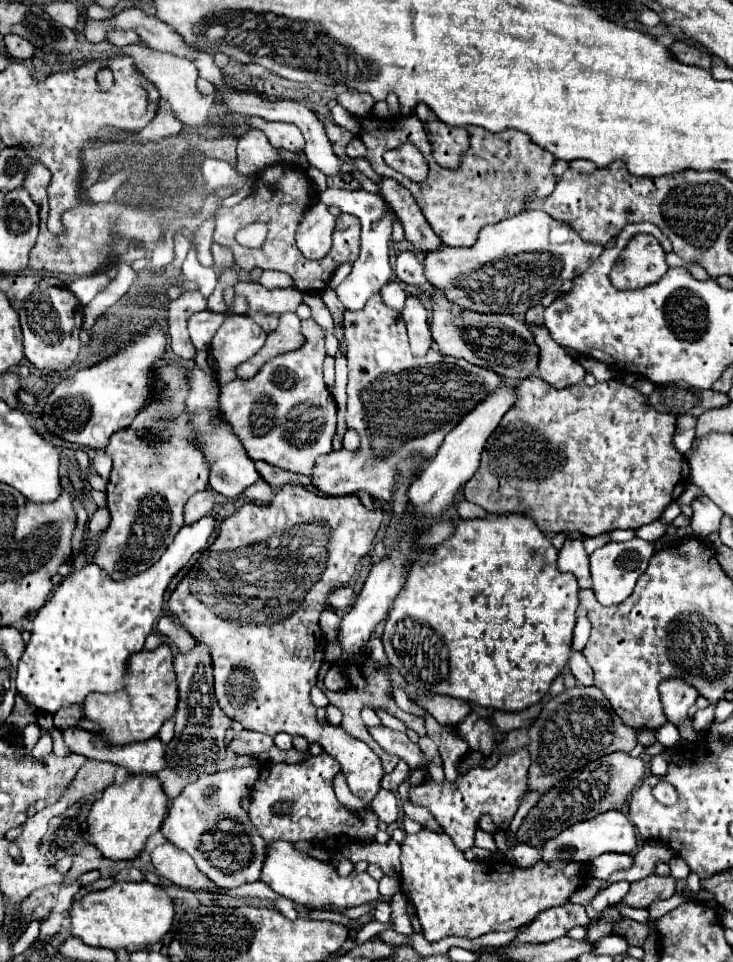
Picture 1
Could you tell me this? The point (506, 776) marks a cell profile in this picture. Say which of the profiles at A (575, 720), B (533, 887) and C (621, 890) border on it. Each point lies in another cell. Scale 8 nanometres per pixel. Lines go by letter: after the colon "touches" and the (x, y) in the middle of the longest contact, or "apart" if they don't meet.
A: touches (530, 762)
B: touches (452, 841)
C: apart

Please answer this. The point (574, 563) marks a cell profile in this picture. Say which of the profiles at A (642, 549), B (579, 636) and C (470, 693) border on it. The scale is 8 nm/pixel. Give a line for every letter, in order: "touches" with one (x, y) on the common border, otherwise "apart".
A: touches (589, 566)
B: apart
C: touches (564, 571)

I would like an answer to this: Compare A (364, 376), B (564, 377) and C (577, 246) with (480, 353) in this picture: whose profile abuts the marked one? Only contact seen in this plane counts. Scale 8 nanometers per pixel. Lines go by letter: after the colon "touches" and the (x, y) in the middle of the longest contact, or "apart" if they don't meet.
A: touches (468, 362)
B: touches (536, 346)
C: touches (457, 302)

